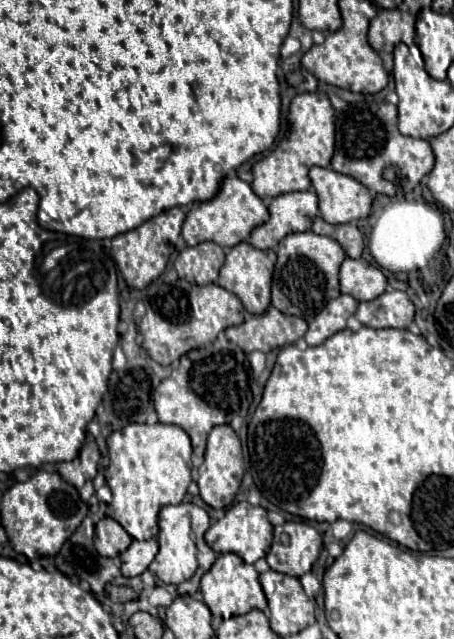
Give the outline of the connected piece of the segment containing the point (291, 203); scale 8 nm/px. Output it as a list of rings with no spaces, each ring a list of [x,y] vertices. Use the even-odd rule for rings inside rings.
[[[296,191],[274,197],[270,219],[252,231],[250,243],[256,249],[276,249],[288,233],[308,231],[318,215],[318,197],[314,191]]]

